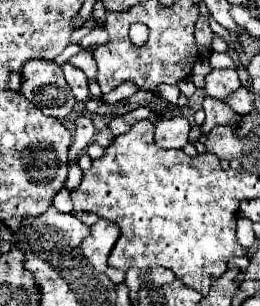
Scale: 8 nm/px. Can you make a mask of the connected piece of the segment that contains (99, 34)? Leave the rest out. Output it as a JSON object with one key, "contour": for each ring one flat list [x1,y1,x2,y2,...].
{"contour":[[97,26,97,28,93,28,87,36,83,36,81,38,81,42,79,42,79,46,81,48,89,48,91,44,107,44,107,30,105,30,105,26]]}

